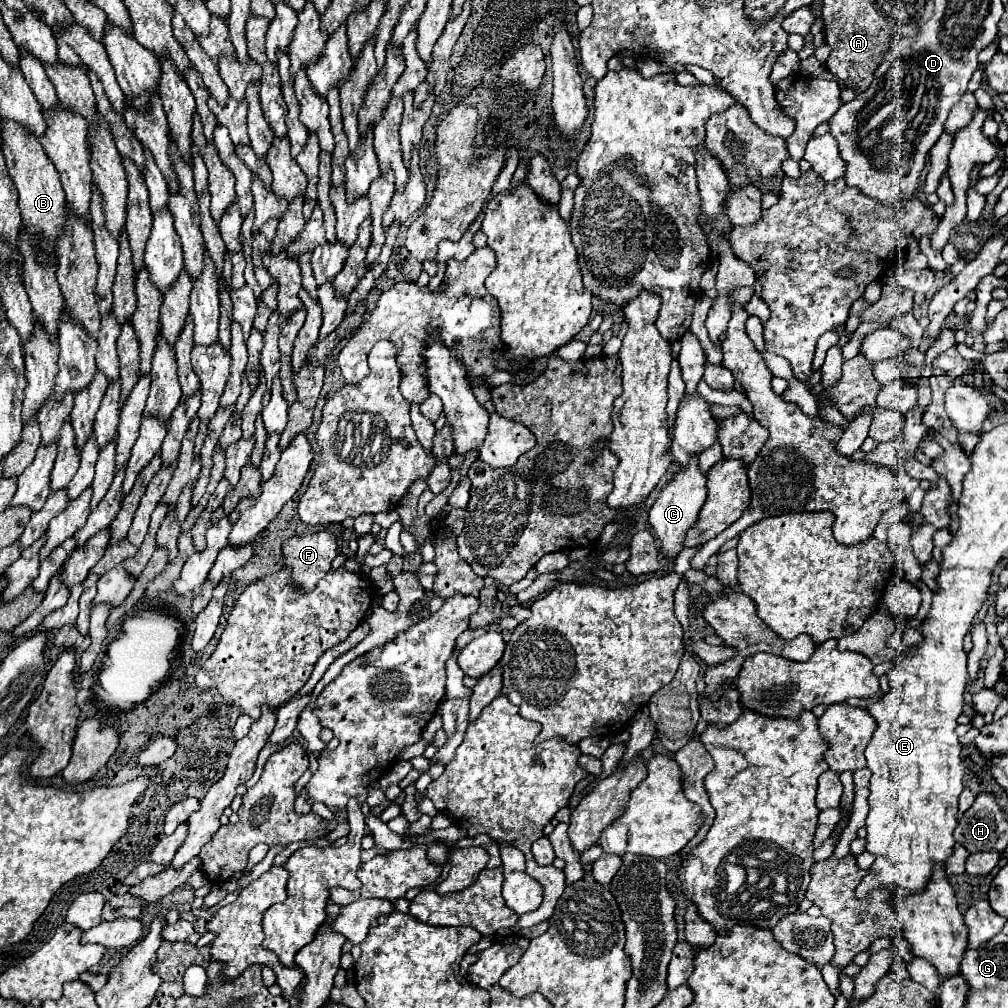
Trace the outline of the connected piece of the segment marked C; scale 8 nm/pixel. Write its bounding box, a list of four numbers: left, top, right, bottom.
[648,458,706,562]

